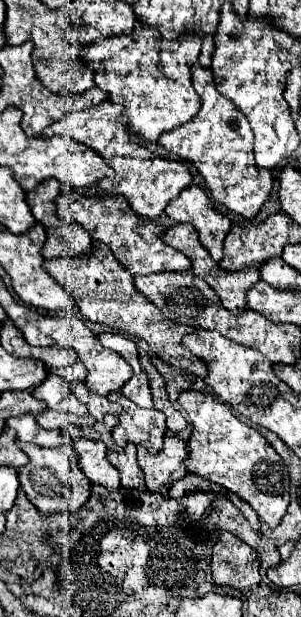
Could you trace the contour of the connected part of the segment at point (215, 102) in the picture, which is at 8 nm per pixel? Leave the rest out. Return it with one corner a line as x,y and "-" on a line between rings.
193,65
193,87
201,97
201,109
185,125
171,129
159,137
159,143
183,161
191,161
203,175
213,199
241,217
255,217
273,189
273,175
269,169
259,169
253,157
253,129
249,119
217,91
211,69

